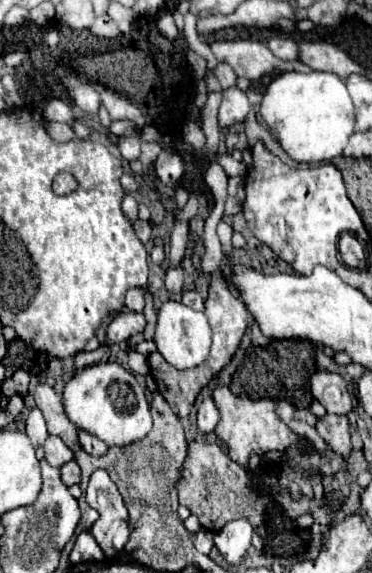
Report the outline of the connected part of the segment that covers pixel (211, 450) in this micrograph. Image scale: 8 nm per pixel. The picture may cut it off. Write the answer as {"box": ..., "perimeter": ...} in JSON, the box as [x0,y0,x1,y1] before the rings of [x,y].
{"box":[175,437,269,533],"perimeter":[[[201,437],[187,443],[187,457],[183,461],[181,477],[175,483],[179,503],[199,517],[201,525],[217,533],[225,523],[233,519],[249,519],[253,527],[265,527],[265,507],[269,495],[265,489],[249,489],[247,469],[235,463],[219,445],[207,443]]]}

